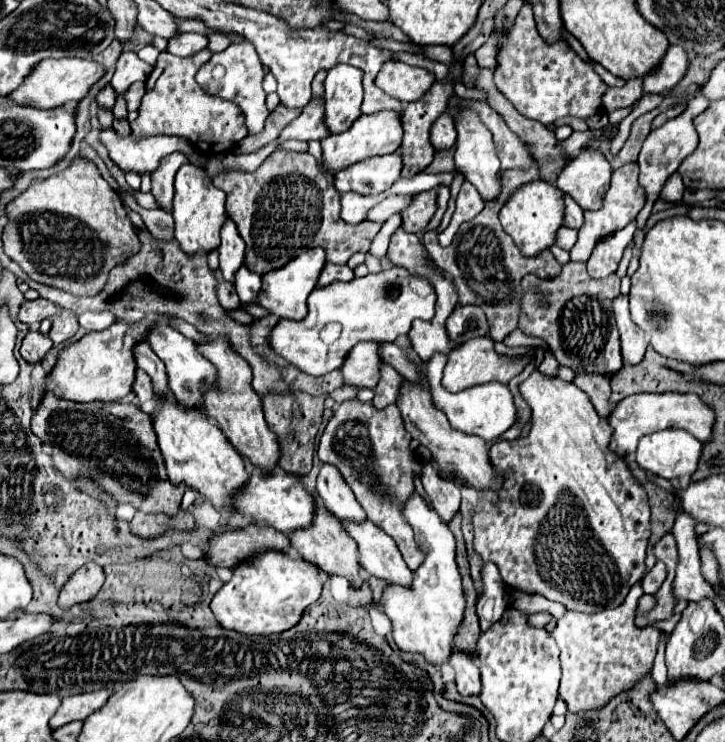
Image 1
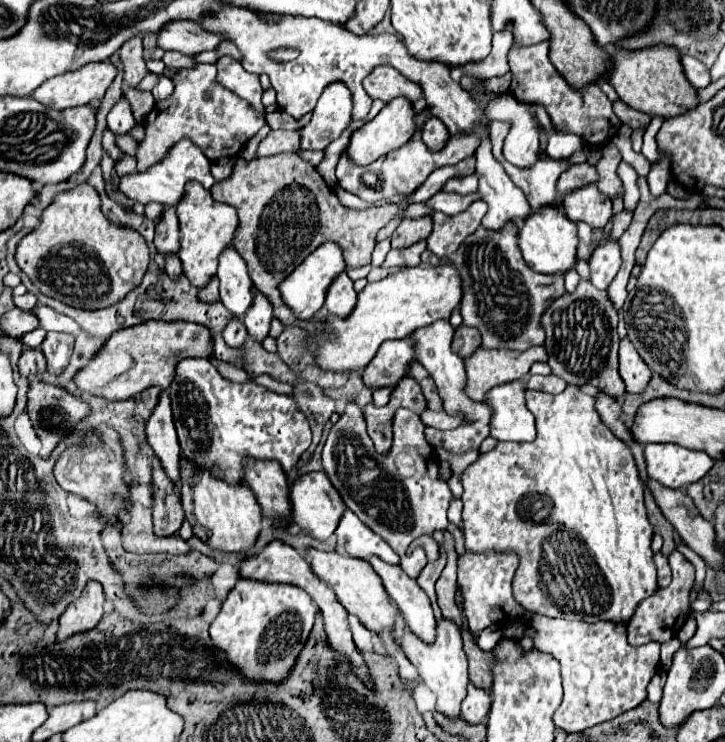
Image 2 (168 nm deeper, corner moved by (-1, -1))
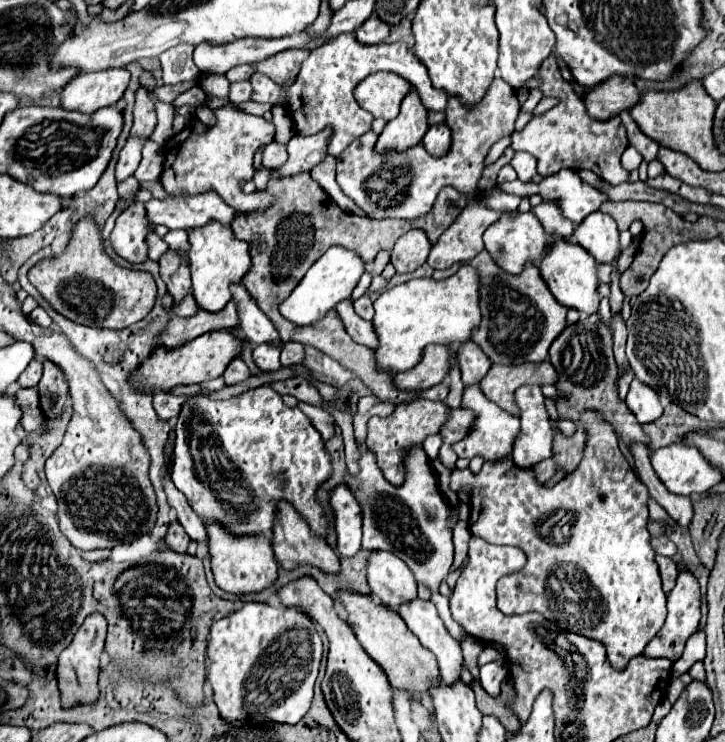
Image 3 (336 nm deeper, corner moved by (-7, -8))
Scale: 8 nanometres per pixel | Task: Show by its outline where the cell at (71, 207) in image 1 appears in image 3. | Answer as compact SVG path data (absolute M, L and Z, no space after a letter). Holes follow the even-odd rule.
M92 217L78 221L66 251L60 257L44 259L28 273L30 283L66 319L100 329L124 329L142 321L154 307L156 283L144 271L118 267L102 247L100 229Z

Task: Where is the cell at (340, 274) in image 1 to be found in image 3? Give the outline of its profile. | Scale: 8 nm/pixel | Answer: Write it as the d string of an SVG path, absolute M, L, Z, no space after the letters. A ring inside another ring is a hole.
M348 299L348 301L342 301L342 303L336 307L336 311L338 311L338 315L340 315L340 319L342 319L348 335L350 335L356 343L360 343L360 345L364 345L364 347L368 347L368 349L372 349L372 351L378 347L378 335L376 335L376 331L374 331L374 325L372 325L370 321L360 319L360 317L354 313L354 307L352 307L352 301L350 301L350 299Z

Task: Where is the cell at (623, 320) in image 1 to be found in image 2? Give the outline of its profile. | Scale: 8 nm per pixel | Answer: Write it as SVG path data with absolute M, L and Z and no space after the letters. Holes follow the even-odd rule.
M624 336L620 342L620 374L626 384L626 390L630 392L642 392L652 374L650 366L640 358L628 336Z

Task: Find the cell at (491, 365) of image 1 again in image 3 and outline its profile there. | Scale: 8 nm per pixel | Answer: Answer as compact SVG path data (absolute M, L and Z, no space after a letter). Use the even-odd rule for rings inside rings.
M542 361L540 365L524 363L524 365L492 365L484 381L480 381L482 393L496 403L500 409L520 415L520 409L514 401L514 391L522 385L554 385L558 381L558 373L550 361Z

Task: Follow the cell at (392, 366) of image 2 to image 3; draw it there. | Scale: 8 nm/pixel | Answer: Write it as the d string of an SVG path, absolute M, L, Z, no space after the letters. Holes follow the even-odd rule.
M428 345L416 367L396 373L396 385L400 385L400 389L424 391L442 383L444 375L450 371L450 357L452 349L448 345Z

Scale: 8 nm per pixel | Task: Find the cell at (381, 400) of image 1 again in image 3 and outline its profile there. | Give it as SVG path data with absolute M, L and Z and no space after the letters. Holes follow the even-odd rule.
M418 399L412 401L412 405L398 405L396 411L388 417L372 416L368 419L368 437L366 437L366 447L376 455L376 463L384 477L400 487L404 483L404 459L408 451L416 445L422 445L428 435L436 435L440 427L448 421L450 411L444 403L440 401L428 401L428 399Z

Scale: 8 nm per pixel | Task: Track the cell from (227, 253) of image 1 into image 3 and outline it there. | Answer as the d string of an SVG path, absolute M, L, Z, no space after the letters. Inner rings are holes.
M242 283L232 285L232 293L234 293L234 301L240 307L240 331L246 335L246 339L252 345L268 343L274 347L282 347L282 339L280 339L276 327L256 307L252 297L248 297L248 291L242 287Z

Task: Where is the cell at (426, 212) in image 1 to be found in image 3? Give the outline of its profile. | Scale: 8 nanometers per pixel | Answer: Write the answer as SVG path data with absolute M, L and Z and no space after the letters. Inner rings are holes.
M412 229L396 241L390 253L390 263L394 265L396 273L416 271L422 263L426 263L430 247L432 245L428 245L428 237L424 237L420 229Z

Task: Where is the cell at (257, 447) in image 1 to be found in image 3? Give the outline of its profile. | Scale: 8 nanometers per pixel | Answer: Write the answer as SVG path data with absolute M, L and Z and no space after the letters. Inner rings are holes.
M280 503L278 509L280 511L278 511L278 519L274 523L274 535L272 535L272 545L274 545L274 555L278 565L286 571L292 571L300 565L312 565L312 567L318 567L322 573L340 573L338 555L330 549L330 545L324 539L312 537L306 521L302 521L296 509L290 507L288 503Z

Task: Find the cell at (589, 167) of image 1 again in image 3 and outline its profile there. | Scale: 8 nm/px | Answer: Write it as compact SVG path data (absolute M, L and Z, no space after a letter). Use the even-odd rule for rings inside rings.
M594 211L580 225L576 225L576 231L572 237L574 237L574 243L584 247L596 259L596 263L610 265L618 259L622 251L614 219L600 211Z

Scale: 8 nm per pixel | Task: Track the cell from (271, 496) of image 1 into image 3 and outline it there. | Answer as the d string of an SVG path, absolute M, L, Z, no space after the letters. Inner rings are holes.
M338 485L330 493L330 503L336 519L338 551L344 557L354 557L362 541L362 509L348 485Z

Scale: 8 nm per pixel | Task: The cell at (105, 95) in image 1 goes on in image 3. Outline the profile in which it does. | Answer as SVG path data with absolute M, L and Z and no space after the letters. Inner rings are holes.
M134 175L123 182L117 184L119 199L135 200L135 197L140 190L140 184L135 179Z

